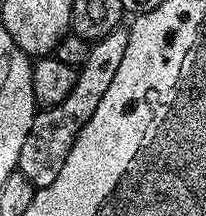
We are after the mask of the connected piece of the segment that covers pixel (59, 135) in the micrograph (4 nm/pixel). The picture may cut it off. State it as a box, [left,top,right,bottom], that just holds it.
[16,25,128,189]

